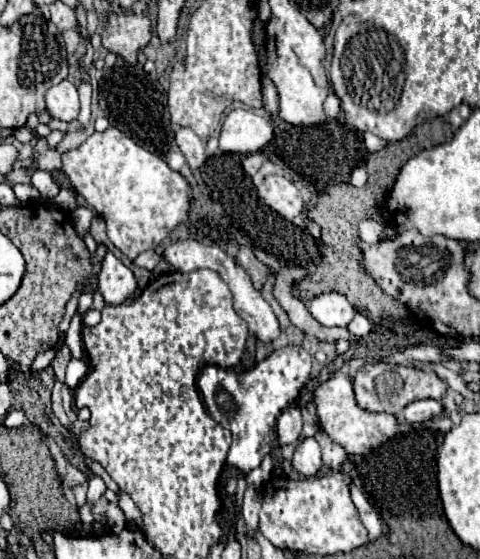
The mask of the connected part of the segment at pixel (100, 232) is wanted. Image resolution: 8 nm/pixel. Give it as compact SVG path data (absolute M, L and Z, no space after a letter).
M94 217L92 225L90 225L90 235L98 244L105 245L109 251L114 249L112 242L106 237L106 225L102 217Z

